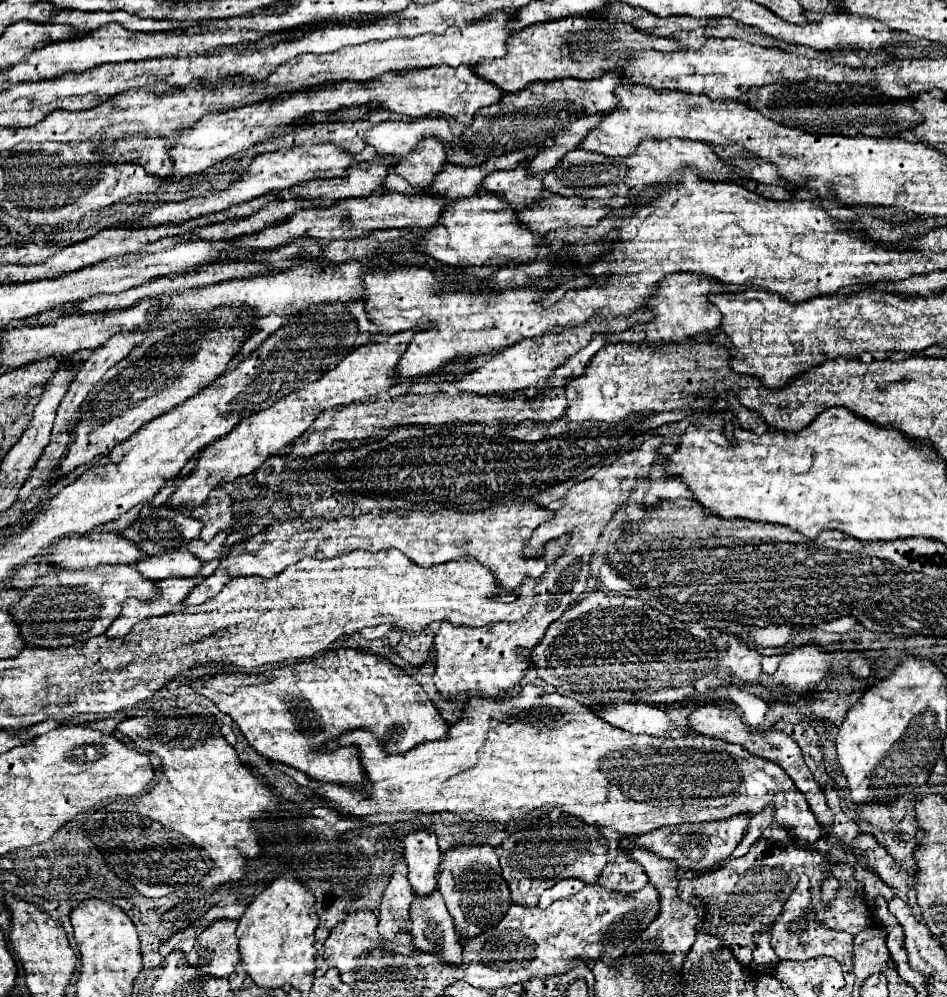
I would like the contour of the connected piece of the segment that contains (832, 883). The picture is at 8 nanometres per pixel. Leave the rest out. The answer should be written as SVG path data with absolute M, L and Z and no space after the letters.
M827 876L827 878L823 880L821 898L825 904L829 904L829 902L835 898L835 894L837 894L837 888L839 888L839 880L837 880L837 878L833 878L833 876Z

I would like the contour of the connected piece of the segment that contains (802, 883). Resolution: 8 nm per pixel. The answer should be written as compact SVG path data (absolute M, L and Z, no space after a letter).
M799 878L797 888L789 896L783 914L775 920L775 926L771 928L771 948L779 956L779 960L809 960L811 956L833 956L845 972L851 972L851 948L853 948L853 936L843 936L843 932L827 930L817 920L815 914L811 914L811 894L809 894L809 878Z

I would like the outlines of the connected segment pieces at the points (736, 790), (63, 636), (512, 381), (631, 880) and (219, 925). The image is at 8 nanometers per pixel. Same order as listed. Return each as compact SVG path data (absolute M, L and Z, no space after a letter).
M525 686L517 696L513 698L505 698L505 700L491 700L491 698L485 698L485 696L473 696L469 700L469 706L463 710L463 718L459 724L451 726L449 730L449 738L447 740L437 740L437 742L425 742L405 754L387 754L383 752L381 748L381 742L377 736L373 736L371 732L367 730L353 730L349 734L345 734L343 738L337 738L333 742L329 742L329 750L337 748L337 746L347 746L347 744L353 744L359 748L361 752L361 764L369 776L369 780L373 782L373 790L371 794L363 794L363 792L357 792L357 790L349 790L345 786L339 786L339 784L323 784L319 782L319 786L325 788L325 792L321 794L329 806L333 806L337 812L341 814L347 814L347 816L361 816L363 820L367 820L369 824L377 826L377 824L393 824L397 820L409 820L409 818L399 818L399 814L427 814L427 812L450 812L459 817L463 817L467 812L473 812L477 814L481 820L487 820L491 823L508 824L511 820L519 820L523 818L525 814L533 812L533 810L539 810L539 812L551 812L551 810L561 810L563 814L567 816L573 816L573 818L579 818L581 822L587 822L589 826L595 826L595 828L611 828L615 830L617 834L621 836L635 836L635 834L645 834L645 832L651 832L655 828L661 828L661 826L669 826L669 824L683 824L683 822L719 822L719 820L727 820L727 818L733 818L733 816L739 816L739 814L747 814L747 818L753 818L755 814L759 814L765 806L773 806L773 820L779 822L789 836L795 836L795 840L801 840L801 842L807 842L809 846L815 848L815 842L819 838L823 838L823 828L821 824L817 822L813 810L809 808L807 800L803 798L803 794L799 794L799 790L795 790L795 784L791 782L791 778L787 778L787 774L783 774L783 770L779 770L779 766L775 766L773 762L767 762L763 758L757 758L757 756L751 756L747 750L743 750L741 746L737 744L727 744L723 740L715 740L715 738L707 738L707 736L701 736L701 734L687 734L687 736L681 736L681 738L651 738L651 736L637 736L637 734L631 734L631 732L625 732L621 728L613 728L609 722L605 722L599 714L595 714L589 706L569 698L569 696L563 696L563 694L547 694L543 688L537 688L537 686Z
M101 566L97 570L59 570L43 576L25 592L19 604L11 608L15 622L21 624L21 636L31 646L69 646L101 636L119 616L127 598L155 600L159 590L155 580L143 578L137 566Z
M569 328L569 330L563 330L561 334L547 334L545 332L541 342L529 340L529 338L523 342L517 342L515 346L509 346L501 354L495 354L489 362L485 362L477 370L463 376L459 382L455 382L455 386L463 392L467 390L473 394L493 394L493 392L501 392L501 390L535 388L543 380L547 380L557 370L557 366L561 366L567 358L571 358L575 352L579 352L579 348L583 346L579 342L581 340L579 332L583 332L583 330Z
M627 854L615 856L605 870L601 872L597 884L605 886L607 890L619 890L619 892L637 892L649 882L643 866L639 866L633 858Z
M217 920L205 928L197 936L193 950L187 956L191 968L197 968L201 974L213 978L231 976L239 964L235 928L237 922L233 920Z

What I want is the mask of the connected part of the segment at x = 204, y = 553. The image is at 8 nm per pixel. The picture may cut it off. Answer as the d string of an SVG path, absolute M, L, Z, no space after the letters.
M227 532L217 534L211 542L203 542L201 538L199 538L199 540L193 540L193 542L187 544L187 548L189 548L195 556L203 558L203 562L223 560L223 558L231 552L231 546L227 546L225 540L227 540Z

